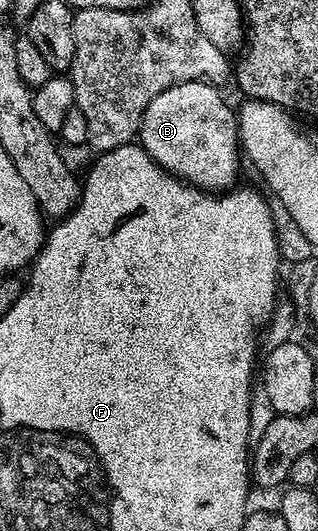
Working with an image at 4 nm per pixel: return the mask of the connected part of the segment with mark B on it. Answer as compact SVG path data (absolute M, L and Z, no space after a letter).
M188 81L180 85L172 85L172 89L164 89L144 109L142 124L138 130L137 142L154 160L168 173L178 179L184 179L191 187L201 187L211 193L222 193L233 188L238 179L238 155L240 159L240 144L238 142L238 121L235 108L226 104L219 88L213 83Z

